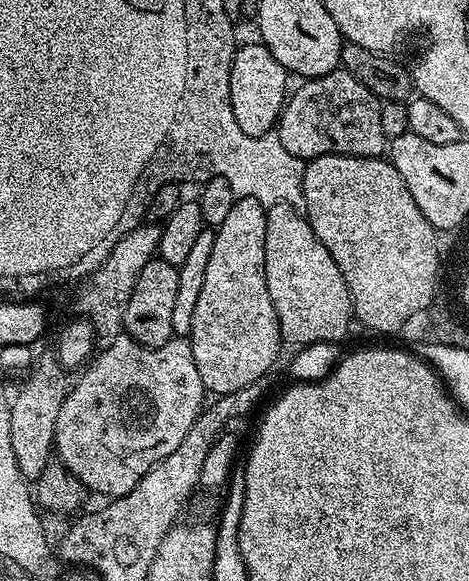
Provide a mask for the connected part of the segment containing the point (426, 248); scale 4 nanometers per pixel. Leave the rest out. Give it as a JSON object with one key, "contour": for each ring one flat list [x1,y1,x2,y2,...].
{"contour":[[328,154,318,158,310,158,305,162,305,175,303,176,303,196,305,204,303,213,308,218,315,236,331,252,335,264,339,264,339,272,343,272,343,280,347,280,349,295,353,301,353,313,358,323,362,322,369,330,374,330,383,336,393,336,393,327,400,326,409,314,417,310,417,303,427,302,429,293,433,287,434,271,436,269,436,250,434,249,433,231,430,230,431,224,423,212,419,212,419,204,415,204,415,196,407,192,407,184,403,184,403,176,393,167,392,162,384,157,379,158,356,158,346,154]]}

